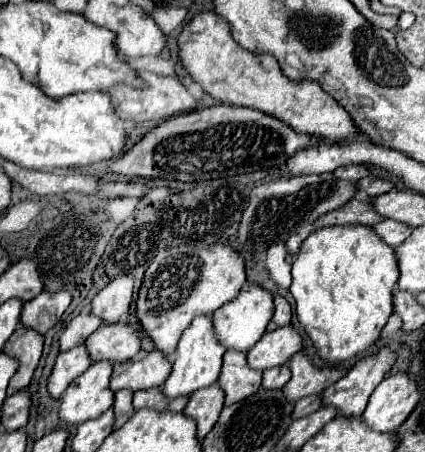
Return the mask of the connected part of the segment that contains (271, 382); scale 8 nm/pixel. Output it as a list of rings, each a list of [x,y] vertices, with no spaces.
[[[278,366],[278,368],[270,368],[262,374],[262,386],[264,390],[280,390],[286,382],[290,380],[290,370],[288,366]]]

